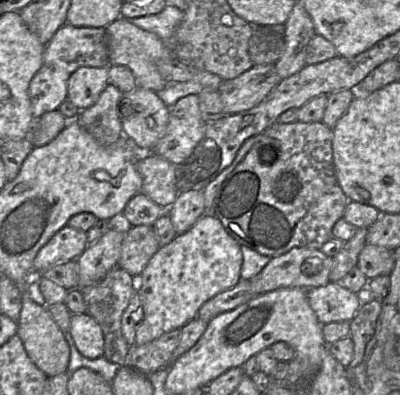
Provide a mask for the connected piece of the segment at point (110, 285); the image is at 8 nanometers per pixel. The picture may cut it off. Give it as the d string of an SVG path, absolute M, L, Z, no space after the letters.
M116 267L99 282L82 289L87 304L86 313L99 323L104 334L104 356L110 362L120 366L123 365L130 347L122 334L122 315L128 307L131 297L137 291L137 283L137 278L126 270Z

